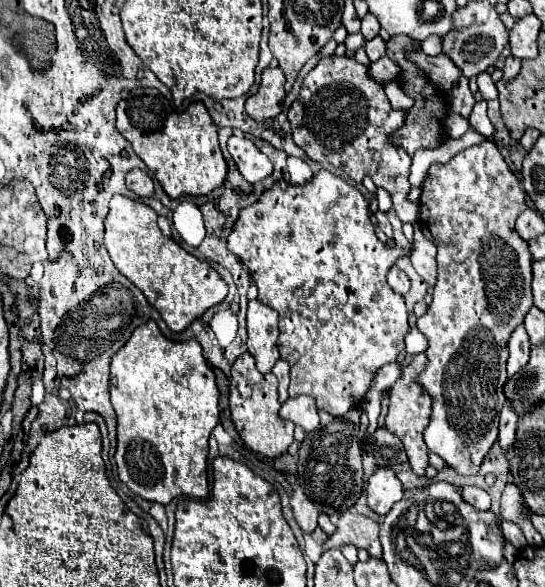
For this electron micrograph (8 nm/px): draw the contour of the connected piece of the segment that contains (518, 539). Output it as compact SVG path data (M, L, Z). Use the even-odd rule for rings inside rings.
M502 520L501 526L502 533L508 538L508 542L510 542L514 548L522 550L522 546L526 544L526 538L522 536L522 531L518 528L518 525L513 522L508 522L507 520Z

